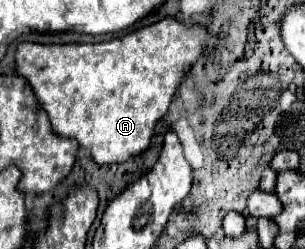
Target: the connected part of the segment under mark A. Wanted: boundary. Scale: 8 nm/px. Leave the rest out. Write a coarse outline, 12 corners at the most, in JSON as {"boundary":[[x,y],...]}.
{"boundary":[[167,16],[17,48],[53,130],[97,164],[147,150],[219,36]]}

